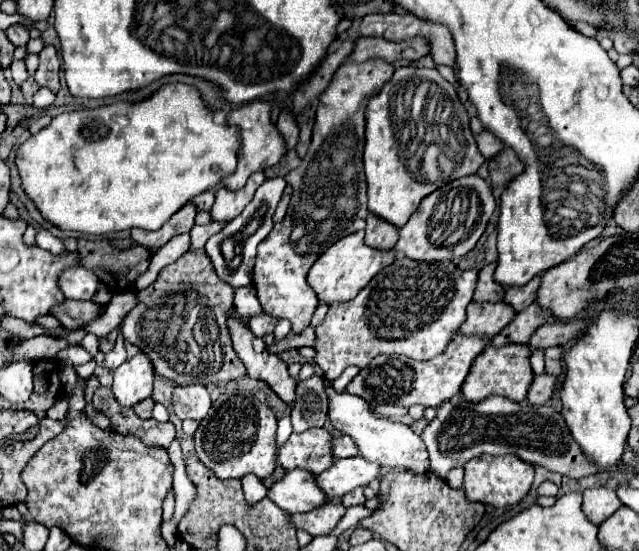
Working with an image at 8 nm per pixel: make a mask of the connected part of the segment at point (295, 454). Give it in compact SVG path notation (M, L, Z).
M311 428L303 434L291 434L277 452L277 464L283 470L303 468L311 474L321 474L333 464L331 436L323 428Z

